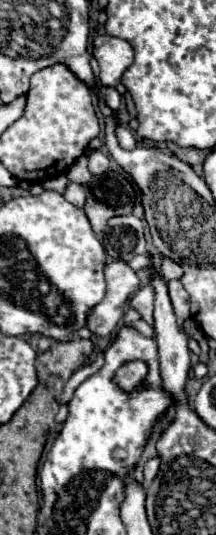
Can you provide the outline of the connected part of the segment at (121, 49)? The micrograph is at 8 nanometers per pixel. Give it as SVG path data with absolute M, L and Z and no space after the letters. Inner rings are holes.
M98 35L94 39L94 57L100 65L100 81L104 85L116 87L120 83L122 73L134 61L134 49L124 39L110 37L110 35Z

